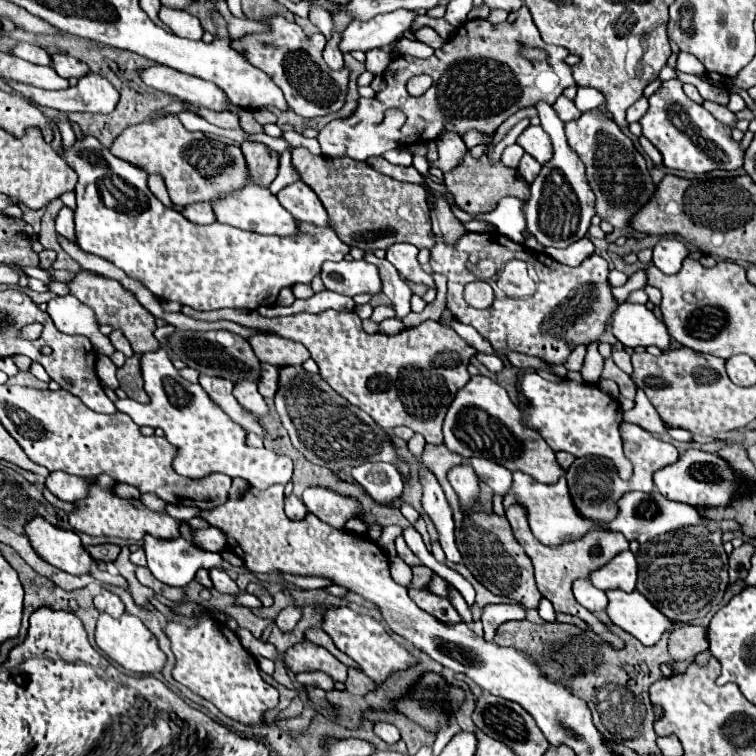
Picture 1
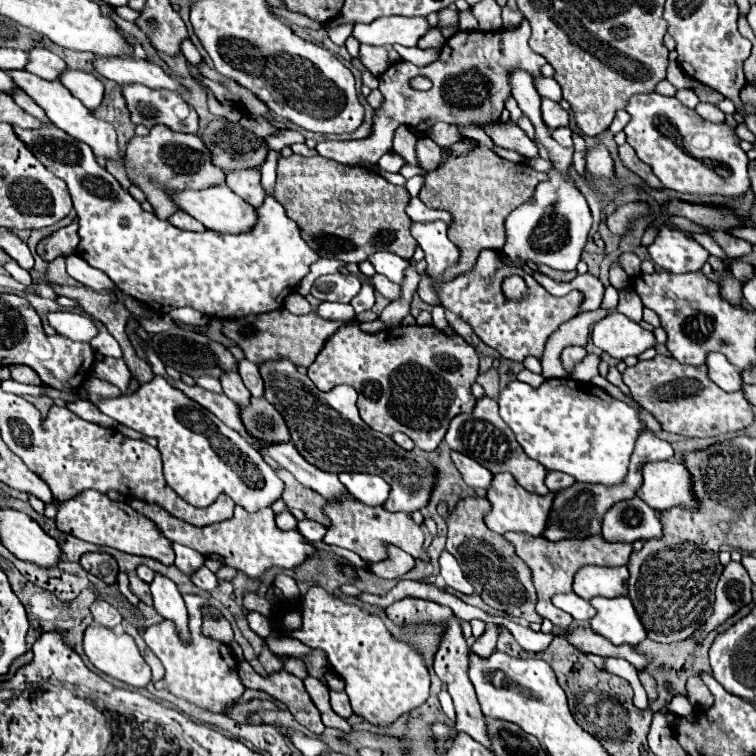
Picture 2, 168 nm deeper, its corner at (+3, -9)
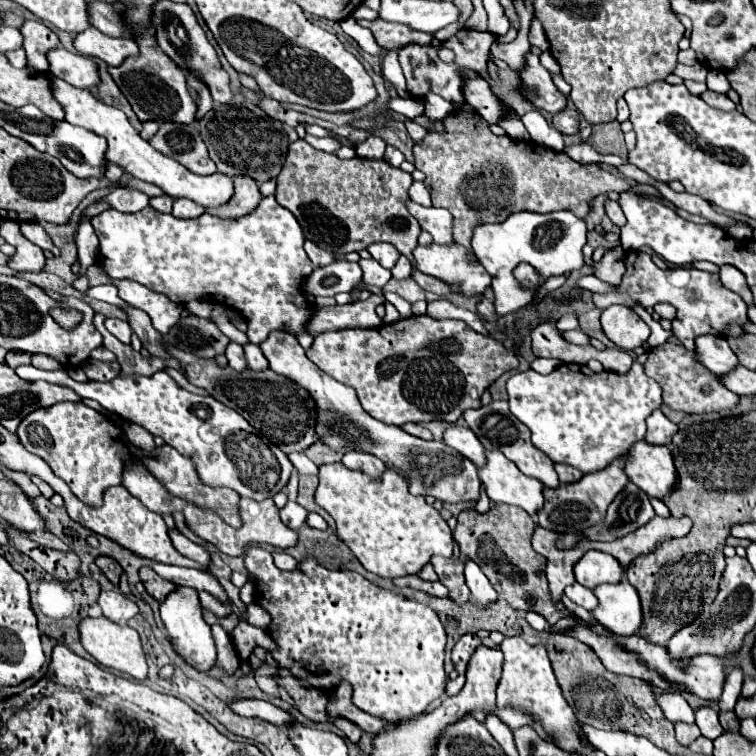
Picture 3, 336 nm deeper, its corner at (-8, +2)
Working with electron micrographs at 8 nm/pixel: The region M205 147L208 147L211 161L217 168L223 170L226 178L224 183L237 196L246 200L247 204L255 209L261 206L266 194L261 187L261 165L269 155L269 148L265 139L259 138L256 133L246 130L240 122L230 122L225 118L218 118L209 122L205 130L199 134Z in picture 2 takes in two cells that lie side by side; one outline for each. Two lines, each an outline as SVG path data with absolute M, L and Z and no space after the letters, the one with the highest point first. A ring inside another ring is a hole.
M218 118L199 134L208 147L211 161L225 175L238 169L261 169L269 155L265 139L246 130L240 122Z
M238 169L227 173L224 183L237 196L246 200L247 204L257 209L266 197L260 181L260 169Z

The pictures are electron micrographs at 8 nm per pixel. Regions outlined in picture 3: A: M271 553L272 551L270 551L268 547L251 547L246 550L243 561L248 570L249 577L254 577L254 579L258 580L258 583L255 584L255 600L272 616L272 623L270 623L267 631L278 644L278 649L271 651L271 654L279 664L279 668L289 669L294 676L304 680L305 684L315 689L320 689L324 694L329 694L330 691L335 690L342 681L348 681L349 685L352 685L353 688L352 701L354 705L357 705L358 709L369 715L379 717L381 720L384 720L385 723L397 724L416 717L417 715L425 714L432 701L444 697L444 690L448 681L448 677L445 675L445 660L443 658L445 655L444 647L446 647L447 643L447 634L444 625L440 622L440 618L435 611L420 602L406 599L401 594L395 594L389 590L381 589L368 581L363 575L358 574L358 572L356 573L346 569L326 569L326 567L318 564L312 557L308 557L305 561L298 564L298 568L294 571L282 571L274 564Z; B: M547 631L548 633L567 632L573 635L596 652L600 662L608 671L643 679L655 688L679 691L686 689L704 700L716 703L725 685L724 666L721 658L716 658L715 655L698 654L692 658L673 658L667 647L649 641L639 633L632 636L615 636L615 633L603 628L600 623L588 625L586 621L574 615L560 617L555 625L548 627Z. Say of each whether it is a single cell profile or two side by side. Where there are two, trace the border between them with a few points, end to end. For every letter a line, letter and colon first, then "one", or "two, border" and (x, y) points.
A: one
B: two, border (566, 631), (581, 624), (596, 633), (606, 635), (634, 654), (651, 670), (683, 688)

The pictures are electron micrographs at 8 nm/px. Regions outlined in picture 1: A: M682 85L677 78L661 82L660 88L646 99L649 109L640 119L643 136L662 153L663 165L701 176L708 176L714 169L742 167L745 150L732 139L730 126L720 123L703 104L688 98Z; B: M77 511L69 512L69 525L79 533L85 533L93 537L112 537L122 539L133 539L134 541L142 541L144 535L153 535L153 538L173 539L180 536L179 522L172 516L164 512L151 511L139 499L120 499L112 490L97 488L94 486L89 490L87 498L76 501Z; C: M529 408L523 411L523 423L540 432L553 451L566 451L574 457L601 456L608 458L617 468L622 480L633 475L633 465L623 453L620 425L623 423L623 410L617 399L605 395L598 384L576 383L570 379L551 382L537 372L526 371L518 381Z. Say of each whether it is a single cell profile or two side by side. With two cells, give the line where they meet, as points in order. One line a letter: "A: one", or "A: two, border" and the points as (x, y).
A: one
B: one
C: one

